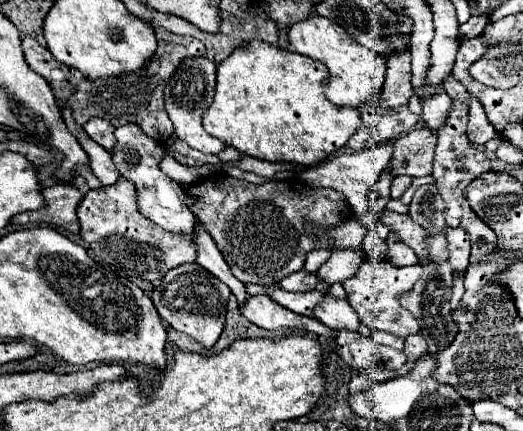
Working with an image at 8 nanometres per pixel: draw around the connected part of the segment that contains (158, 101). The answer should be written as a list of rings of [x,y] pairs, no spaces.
[[[155,27],[155,35],[157,35],[157,53],[153,55],[149,65],[143,65],[141,69],[137,69],[137,73],[123,73],[121,77],[105,77],[101,81],[85,81],[81,73],[77,73],[75,69],[69,69],[69,65],[61,65],[55,57],[51,57],[49,49],[41,47],[33,37],[23,39],[23,55],[29,69],[39,73],[43,79],[47,79],[59,103],[71,101],[73,117],[79,125],[87,123],[91,117],[107,119],[115,127],[137,123],[145,135],[165,141],[165,137],[173,133],[173,123],[169,121],[167,111],[165,111],[163,89],[169,77],[173,75],[173,71],[177,69],[179,61],[183,61],[185,57],[205,55],[205,45],[193,37],[181,37],[161,27]]]

